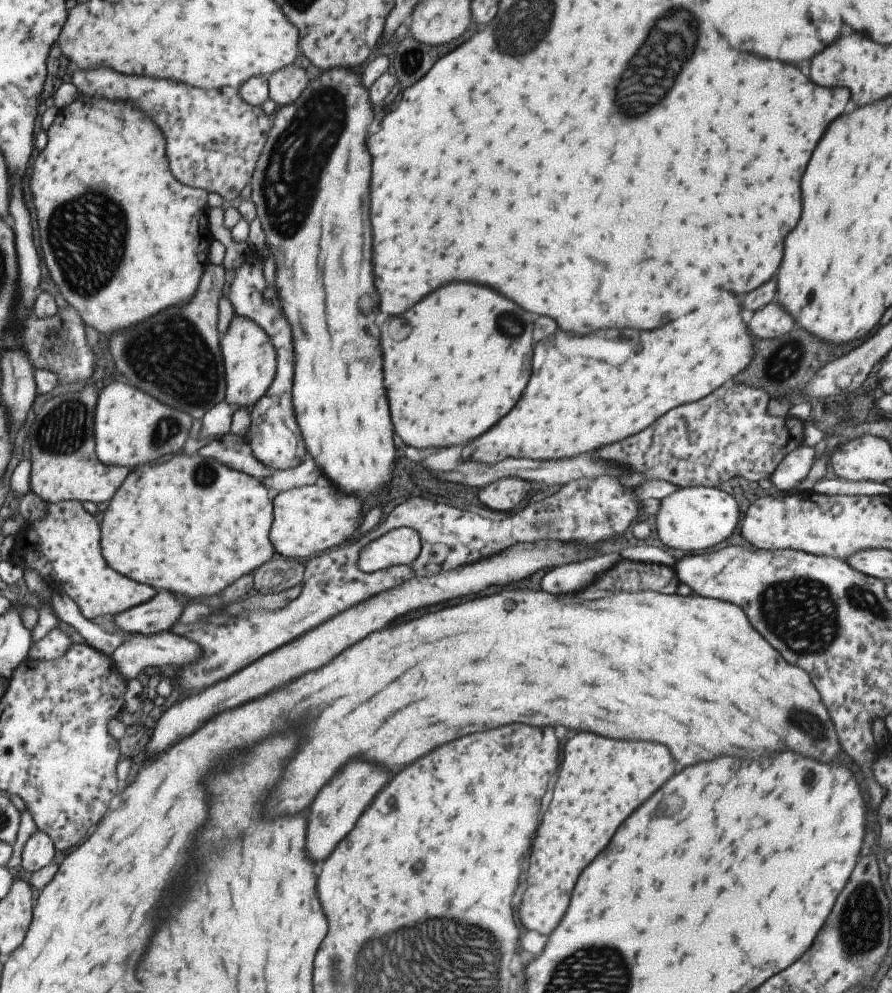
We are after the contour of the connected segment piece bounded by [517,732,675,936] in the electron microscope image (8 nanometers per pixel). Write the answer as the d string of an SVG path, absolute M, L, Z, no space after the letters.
M577 732L565 742L553 798L541 816L527 858L525 891L517 909L524 928L548 936L567 910L579 872L605 848L619 824L673 772L675 760L663 744L611 740L591 732Z

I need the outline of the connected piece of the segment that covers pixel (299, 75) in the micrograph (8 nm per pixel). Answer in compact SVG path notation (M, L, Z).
M293 64L279 68L266 76L268 98L279 106L293 104L299 98L299 94L307 88L307 82L309 80L303 68Z

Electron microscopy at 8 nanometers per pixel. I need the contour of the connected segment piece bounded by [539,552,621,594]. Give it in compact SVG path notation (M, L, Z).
M609 552L585 558L581 562L557 566L547 570L547 574L541 578L539 584L541 588L545 588L545 592L561 592L561 594L577 592L587 588L599 574L607 572L620 559L618 552Z

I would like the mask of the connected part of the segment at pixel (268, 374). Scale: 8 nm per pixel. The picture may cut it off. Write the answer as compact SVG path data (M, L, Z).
M233 314L229 328L220 335L219 350L224 362L224 400L233 409L248 409L265 394L275 374L275 354L267 334L253 320Z

